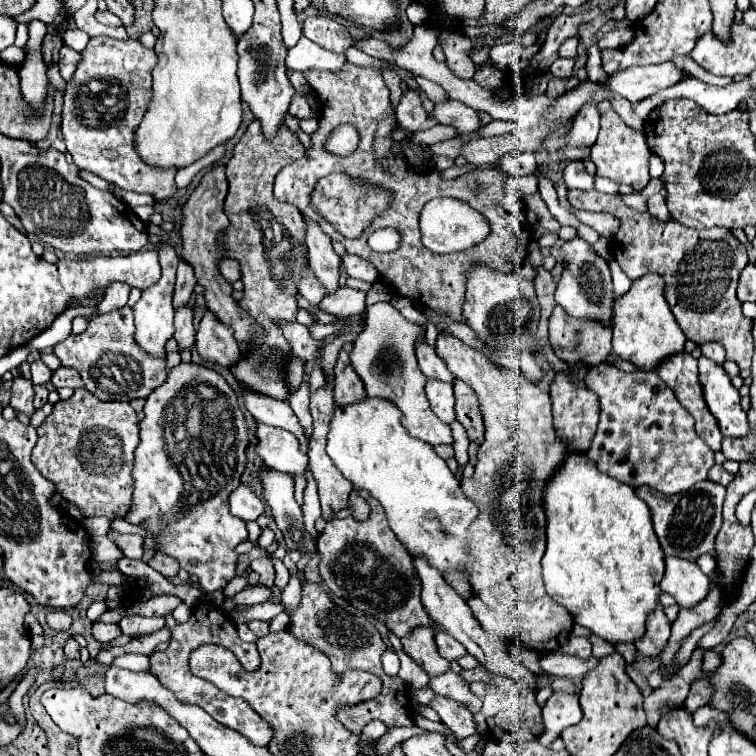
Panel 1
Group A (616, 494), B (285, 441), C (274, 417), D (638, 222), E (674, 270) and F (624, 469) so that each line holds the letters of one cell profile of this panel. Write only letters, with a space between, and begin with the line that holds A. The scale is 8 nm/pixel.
A
B
C
D E
F

